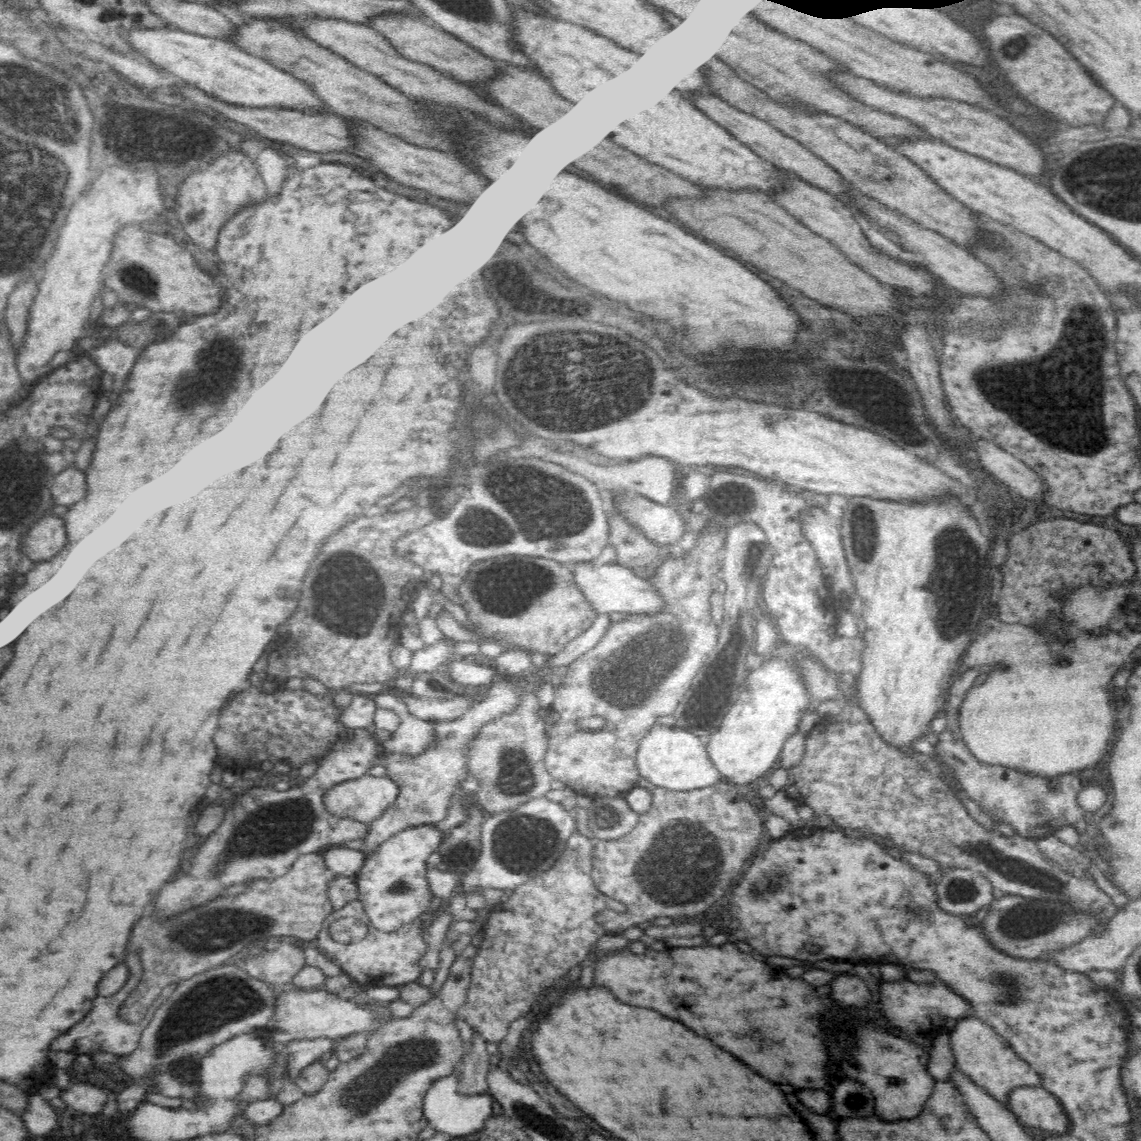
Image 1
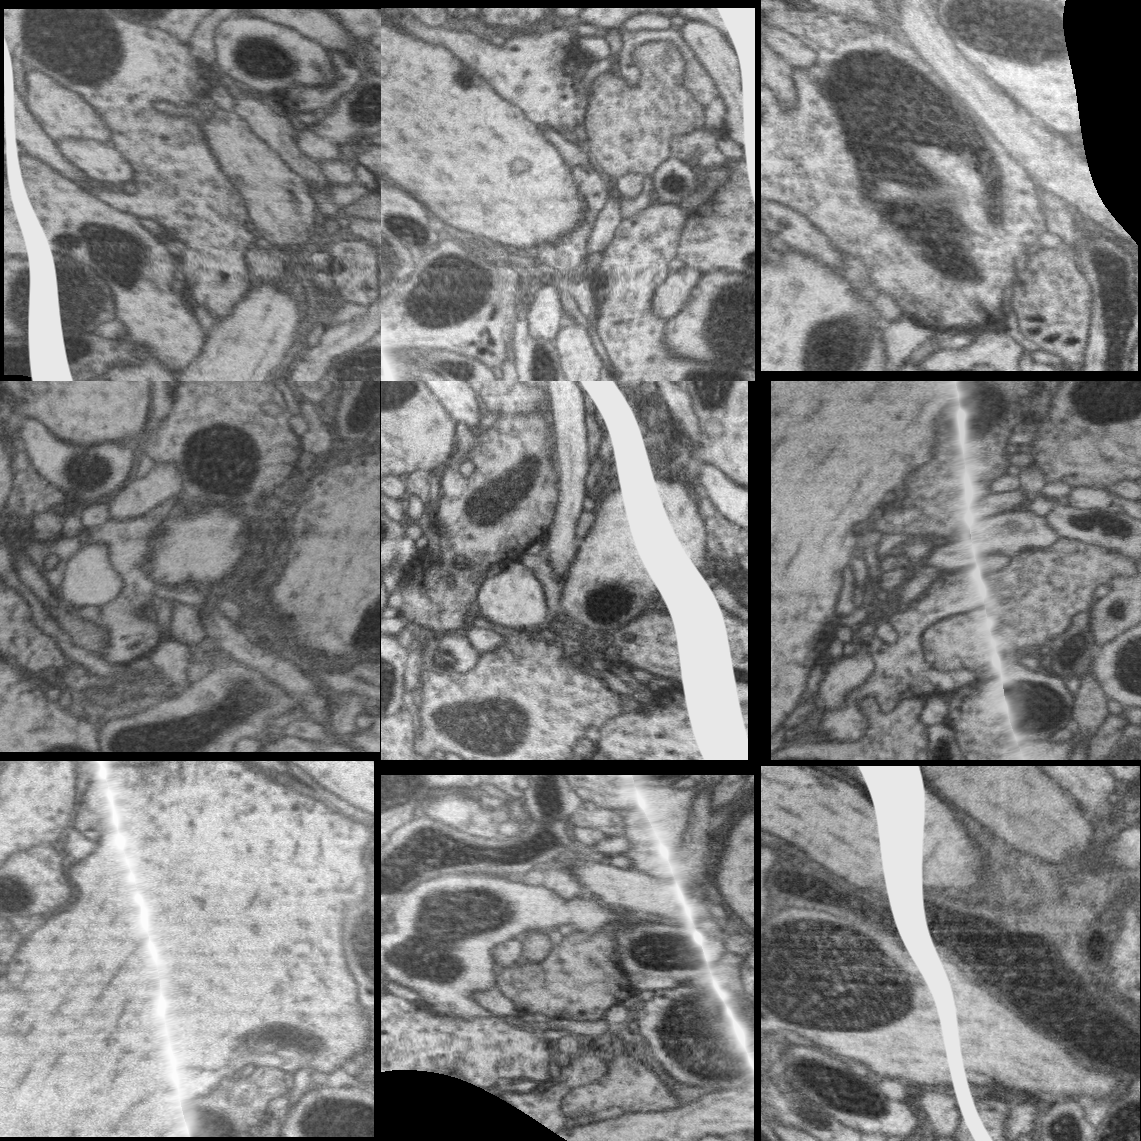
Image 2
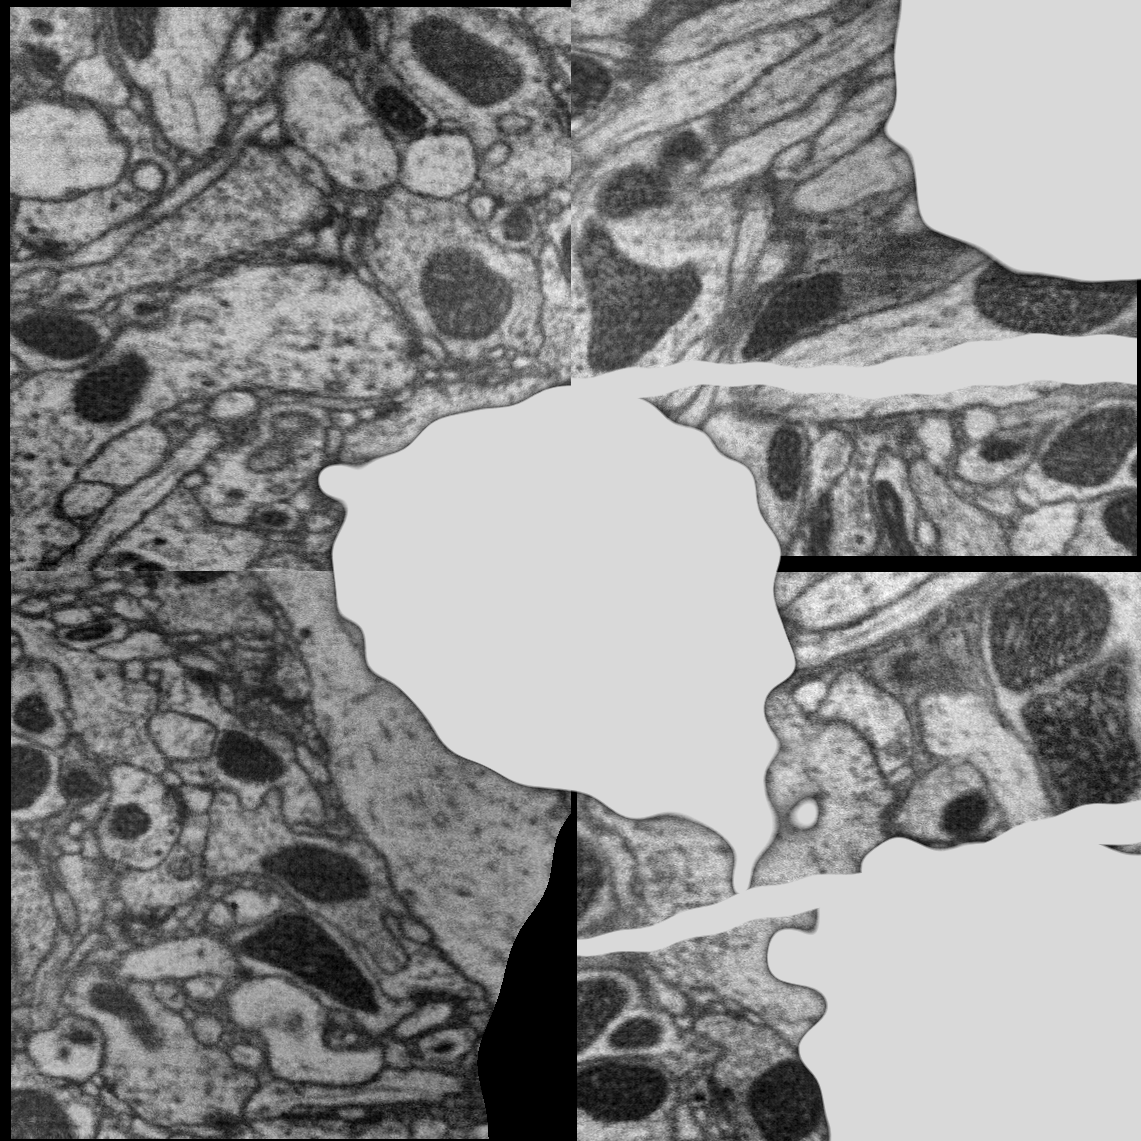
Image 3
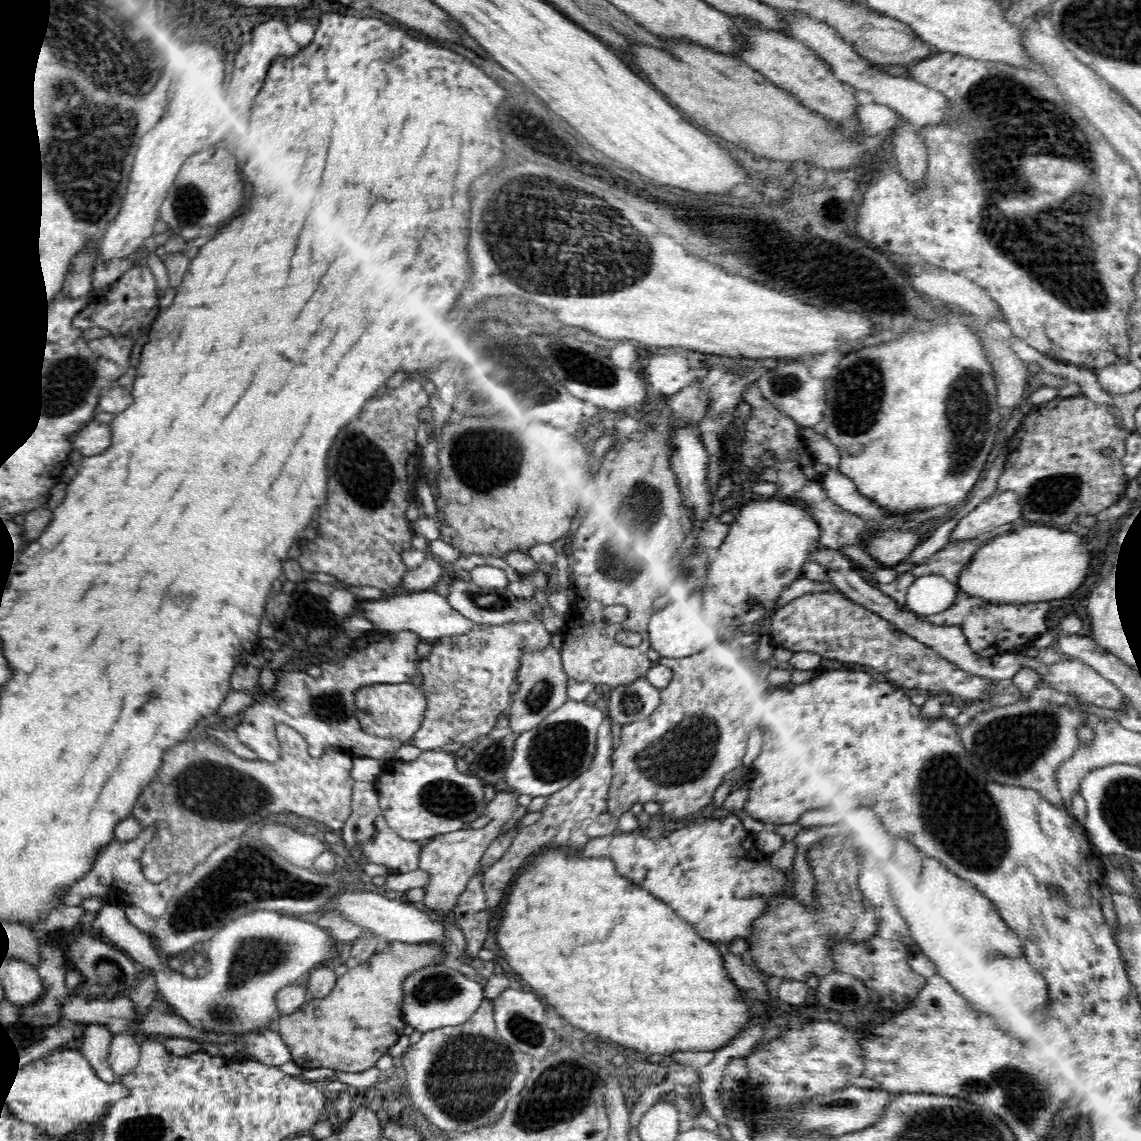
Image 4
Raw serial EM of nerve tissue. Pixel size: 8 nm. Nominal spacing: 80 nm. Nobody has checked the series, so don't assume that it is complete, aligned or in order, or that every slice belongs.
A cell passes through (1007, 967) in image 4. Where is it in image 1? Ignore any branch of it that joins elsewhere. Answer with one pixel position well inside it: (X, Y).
(1033, 1106)

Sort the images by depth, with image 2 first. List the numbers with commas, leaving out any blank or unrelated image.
2, 4, 3, 1

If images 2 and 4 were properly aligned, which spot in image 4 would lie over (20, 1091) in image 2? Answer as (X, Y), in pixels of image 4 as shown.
(190, 405)

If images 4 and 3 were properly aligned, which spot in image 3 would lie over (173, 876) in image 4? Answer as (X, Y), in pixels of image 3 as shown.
(374, 965)

